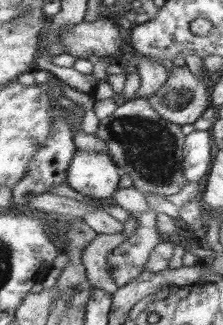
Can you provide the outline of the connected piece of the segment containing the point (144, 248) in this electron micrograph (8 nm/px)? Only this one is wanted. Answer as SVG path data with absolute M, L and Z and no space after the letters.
M149 208L137 216L138 227L118 248L108 252L106 260L118 288L130 284L144 272L150 254L163 242L157 228L157 211Z

